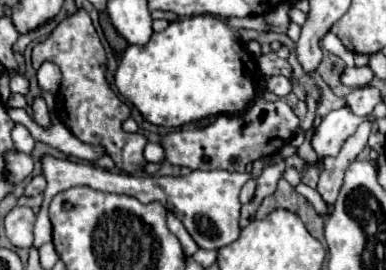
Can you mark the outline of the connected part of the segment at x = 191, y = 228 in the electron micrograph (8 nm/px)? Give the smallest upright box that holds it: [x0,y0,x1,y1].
[33,157,251,249]

